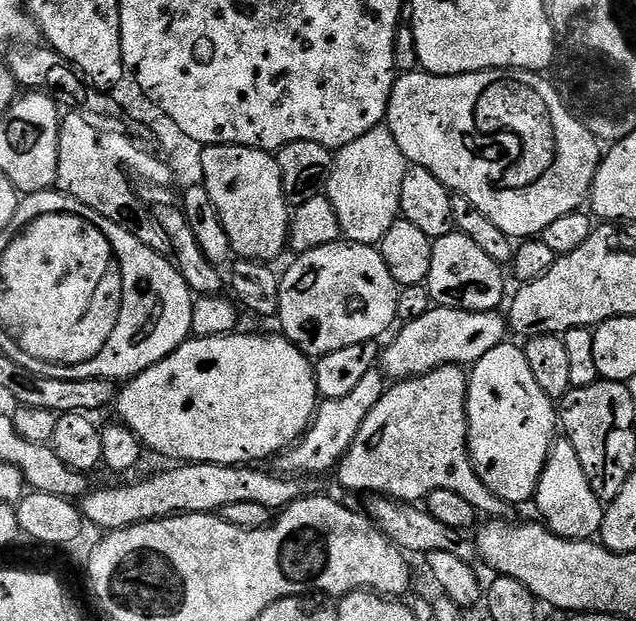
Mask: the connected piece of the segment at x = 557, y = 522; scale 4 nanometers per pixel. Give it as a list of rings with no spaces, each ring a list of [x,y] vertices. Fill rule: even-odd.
[[[567,440],[553,442],[536,489],[534,506],[540,509],[544,517],[541,518],[543,525],[560,538],[592,540],[599,535],[605,503],[600,501],[594,488],[590,488],[590,480],[586,480],[586,472],[582,472],[582,460],[578,460],[574,444]]]

